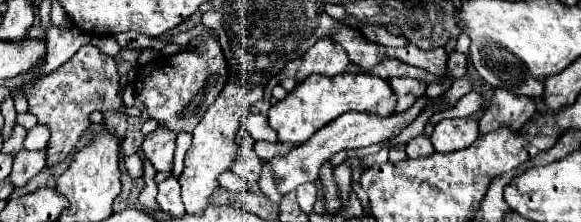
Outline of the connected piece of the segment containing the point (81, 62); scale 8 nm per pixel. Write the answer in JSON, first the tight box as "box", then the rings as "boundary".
{"box":[25,45,139,167],"boundary":[[[83,45],[67,63],[53,73],[41,77],[39,85],[25,90],[29,111],[37,117],[39,125],[45,125],[51,133],[47,145],[47,167],[55,167],[77,147],[83,133],[89,129],[89,115],[93,111],[119,111],[127,117],[139,116],[136,107],[125,107],[121,99],[119,73],[113,57],[103,55],[93,45]]]}

